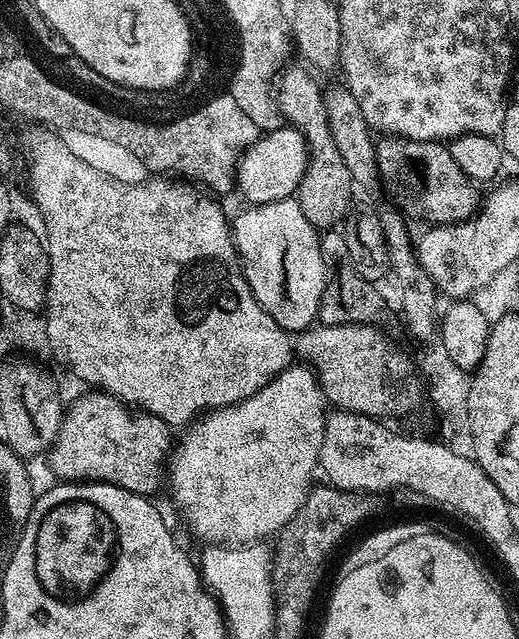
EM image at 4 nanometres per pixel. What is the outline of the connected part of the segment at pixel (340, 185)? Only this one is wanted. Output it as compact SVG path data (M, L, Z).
M288 65L279 72L278 90L274 98L279 106L281 116L291 126L298 128L308 146L308 164L300 186L296 188L294 198L300 203L306 221L317 229L332 229L348 214L354 203L353 183L342 156L334 143L330 121L327 120L324 96L321 87L307 75L303 66Z

